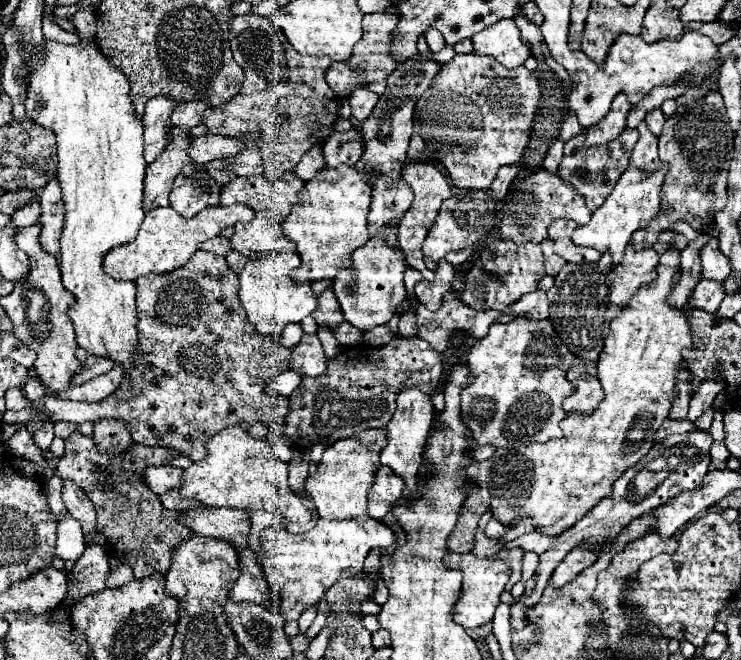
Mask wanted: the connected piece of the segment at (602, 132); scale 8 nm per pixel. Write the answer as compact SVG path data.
M616 95L608 115L584 131L584 135L586 135L584 147L604 145L604 143L616 139L626 129L626 117L628 117L630 109L632 109L632 105L628 103L626 95Z

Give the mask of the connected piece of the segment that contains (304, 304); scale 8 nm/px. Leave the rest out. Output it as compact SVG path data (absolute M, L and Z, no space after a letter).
M264 259L246 263L244 269L238 273L238 277L240 277L238 299L246 309L248 321L254 325L254 329L260 335L276 337L284 331L286 325L300 323L316 307L316 295L312 293L310 283L294 283L286 273L280 273L274 267L268 269Z

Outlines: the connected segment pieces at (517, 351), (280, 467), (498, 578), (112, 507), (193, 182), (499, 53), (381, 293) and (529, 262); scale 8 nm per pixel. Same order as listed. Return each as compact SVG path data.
M516 317L506 325L494 323L488 335L470 349L466 365L475 382L461 391L461 417L478 445L516 449L528 443L546 443L548 439L562 435L558 427L558 423L566 417L562 401L572 395L574 389L566 379L566 373L572 367L572 353L562 339L558 339L550 321L530 323L528 319Z
M226 427L218 431L206 443L208 455L192 463L182 473L180 497L200 501L206 507L234 507L244 511L280 511L280 515L294 523L308 523L310 511L304 507L302 499L288 485L288 467L282 463L266 439L254 439L248 431L236 427Z
M446 553L442 559L444 567L448 569L458 569L462 571L462 591L460 597L454 605L454 621L462 625L464 629L476 629L492 621L494 611L500 603L500 593L504 591L504 585L510 579L510 567L506 561L496 561L496 559L478 559L472 553L458 555L458 553Z
M74 431L66 439L66 453L56 465L60 479L74 481L96 507L98 531L108 537L108 551L120 563L130 563L136 579L150 577L154 573L166 575L172 563L172 551L186 539L192 537L188 527L178 523L178 511L162 507L160 497L154 495L142 483L142 471L150 465L166 465L168 459L176 457L178 451L166 451L164 447L134 445L126 455L118 459L98 453L92 437Z
M202 169L192 173L190 177L178 175L174 179L174 187L170 191L170 205L190 219L204 207L218 205L218 195L220 195L218 185Z
M502 19L472 37L474 53L494 57L504 67L520 67L530 57L530 47L522 43L520 31L512 19Z
M382 235L372 237L358 251L354 251L352 267L342 271L332 285L344 319L360 331L370 331L378 325L386 325L394 315L394 307L398 307L398 303L406 299L406 289L402 281L406 267L408 265L402 257L402 251L388 249Z
M488 241L474 261L464 279L464 291L458 291L458 299L472 309L494 309L504 311L504 307L516 303L522 295L536 291L540 279L544 277L544 255L540 245L524 243L516 245L512 241Z

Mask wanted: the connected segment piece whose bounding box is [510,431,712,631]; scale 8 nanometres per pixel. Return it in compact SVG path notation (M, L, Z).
M706 431L668 435L662 441L654 443L654 447L640 459L640 463L636 463L630 471L626 471L626 475L622 475L622 479L618 479L618 483L614 483L614 495L602 499L602 503L598 503L598 507L594 507L594 511L590 511L590 515L586 515L586 519L580 519L570 531L562 533L558 537L558 541L552 547L548 547L546 553L540 555L540 563L534 571L536 585L534 585L530 597L526 597L522 601L522 607L516 607L516 603L512 603L512 607L510 607L512 631L526 627L524 611L528 607L534 607L540 601L554 567L568 555L570 549L574 549L578 545L596 545L596 543L604 541L606 537L616 537L632 519L636 519L644 513L650 513L660 503L670 501L674 495L678 495L678 491L694 489L696 485L700 485L704 475L708 473L710 443L712 443L712 437Z

